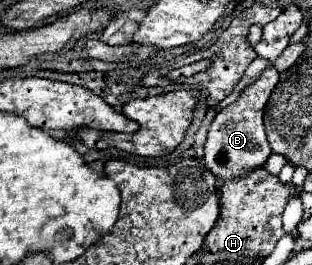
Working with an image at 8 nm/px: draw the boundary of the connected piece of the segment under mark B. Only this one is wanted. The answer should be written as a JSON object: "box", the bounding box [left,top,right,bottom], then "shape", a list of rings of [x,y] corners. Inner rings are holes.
{"box":[203,66,279,184],"shape":[[[267,66],[261,72],[261,76],[253,80],[233,104],[219,110],[217,116],[213,118],[207,132],[203,160],[205,160],[205,166],[217,176],[217,184],[223,184],[223,180],[229,180],[231,176],[241,176],[243,170],[259,168],[269,158],[271,148],[265,146],[263,108],[277,82],[279,82],[279,72],[273,66]]]}

